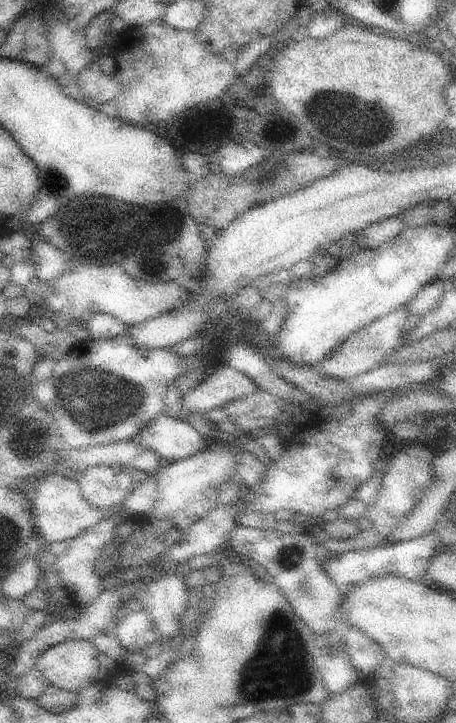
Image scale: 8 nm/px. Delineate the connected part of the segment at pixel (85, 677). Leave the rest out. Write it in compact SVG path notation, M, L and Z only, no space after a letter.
M66 640L42 653L36 668L56 688L79 693L98 680L98 649L88 640Z

